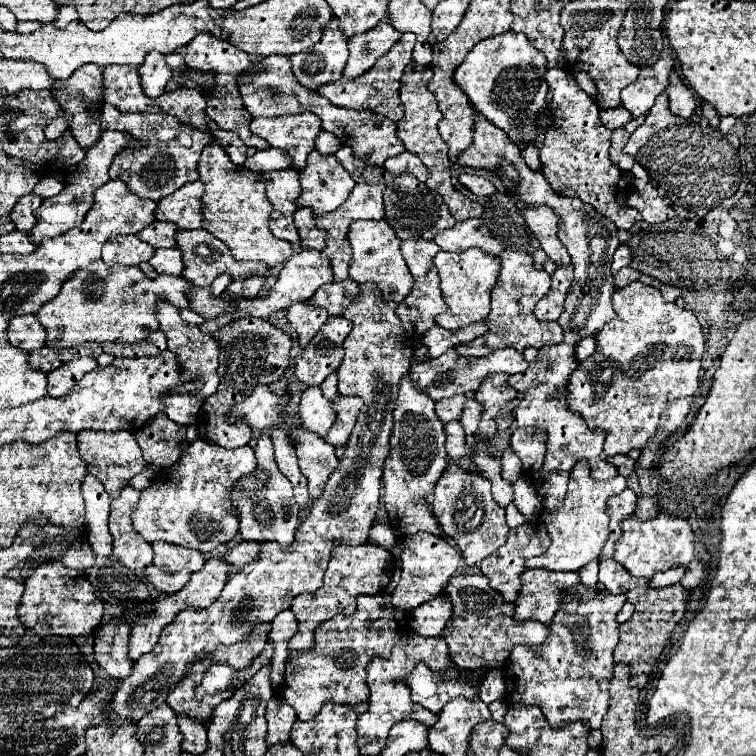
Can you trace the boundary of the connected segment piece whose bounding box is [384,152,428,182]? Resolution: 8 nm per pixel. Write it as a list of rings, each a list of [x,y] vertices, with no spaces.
[[[402,152],[398,156],[392,156],[384,162],[384,168],[388,168],[388,172],[394,172],[394,174],[404,174],[404,172],[410,172],[414,174],[420,182],[424,182],[428,178],[428,168],[422,164],[422,160],[412,154],[412,152]]]

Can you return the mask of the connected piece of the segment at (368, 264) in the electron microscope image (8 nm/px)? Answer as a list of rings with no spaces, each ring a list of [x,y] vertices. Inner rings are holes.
[[[386,220],[380,222],[356,222],[352,224],[348,232],[348,240],[354,252],[352,266],[350,266],[350,278],[358,284],[374,282],[382,290],[384,300],[400,302],[404,296],[410,293],[413,285],[413,277],[400,254],[400,238],[392,232]]]

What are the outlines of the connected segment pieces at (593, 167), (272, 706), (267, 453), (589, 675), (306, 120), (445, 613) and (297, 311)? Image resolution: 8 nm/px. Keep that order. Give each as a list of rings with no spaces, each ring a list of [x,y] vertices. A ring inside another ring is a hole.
[[[552,68],[546,74],[546,82],[550,86],[550,104],[554,112],[556,128],[546,132],[544,146],[540,150],[542,172],[554,192],[578,196],[580,200],[592,204],[596,212],[606,216],[616,224],[618,230],[629,230],[636,222],[636,212],[632,208],[620,208],[616,204],[616,194],[612,192],[612,184],[618,184],[622,170],[610,160],[610,136],[612,132],[604,128],[600,122],[600,110],[590,96],[584,96],[580,88],[576,88],[574,76],[568,70]]]
[[[276,691],[268,702],[266,710],[268,718],[268,744],[284,744],[288,742],[288,732],[296,720],[296,712],[286,704],[281,691]]]
[[[260,436],[260,440],[256,442],[256,460],[258,460],[258,468],[264,468],[264,472],[268,472],[268,488],[252,498],[244,498],[238,504],[240,510],[240,534],[244,540],[250,542],[268,542],[274,540],[280,544],[282,550],[288,550],[294,542],[294,534],[298,528],[298,518],[294,514],[284,516],[284,506],[288,506],[288,478],[282,476],[282,472],[276,468],[274,462],[274,452],[272,452],[272,440],[270,436]]]
[[[578,584],[568,592],[564,608],[556,612],[550,624],[550,636],[540,646],[516,646],[506,662],[506,690],[510,702],[524,702],[542,708],[550,726],[560,726],[566,720],[582,720],[592,728],[600,728],[600,722],[608,710],[608,682],[614,674],[614,648],[618,644],[618,622],[616,612],[626,602],[624,594],[612,594],[602,584],[596,588],[586,588]]]
[[[302,112],[278,118],[254,118],[250,122],[250,130],[270,146],[284,150],[292,158],[292,168],[302,172],[306,156],[316,148],[316,138],[322,132],[322,126],[318,116]]]
[[[436,596],[432,600],[428,600],[428,604],[422,604],[420,608],[414,608],[410,612],[410,626],[414,632],[418,632],[420,636],[438,636],[444,626],[448,624],[452,616],[452,606],[450,606],[450,598],[446,596]]]
[[[306,300],[294,302],[288,308],[288,322],[292,324],[294,332],[298,334],[300,348],[304,348],[304,344],[308,344],[316,336],[316,332],[326,322],[326,318],[328,318],[328,312],[324,308],[310,306]]]

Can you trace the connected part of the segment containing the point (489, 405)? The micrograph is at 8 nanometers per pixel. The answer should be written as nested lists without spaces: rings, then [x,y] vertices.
[[[508,374],[492,376],[492,380],[484,380],[484,386],[480,386],[480,392],[476,392],[476,400],[484,404],[484,420],[480,420],[480,436],[488,438],[496,432],[496,416],[500,410],[512,402],[518,396],[518,392],[508,384]]]

